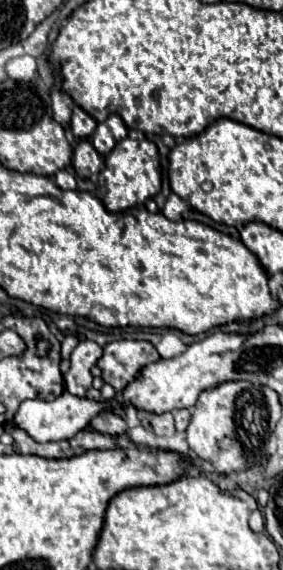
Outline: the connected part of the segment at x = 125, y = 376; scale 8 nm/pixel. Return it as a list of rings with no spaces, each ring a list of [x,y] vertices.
[[[113,341],[103,349],[103,357],[97,363],[103,369],[103,381],[113,385],[117,391],[121,391],[133,373],[141,369],[141,365],[147,365],[149,361],[157,361],[159,353],[153,349],[149,341]]]

